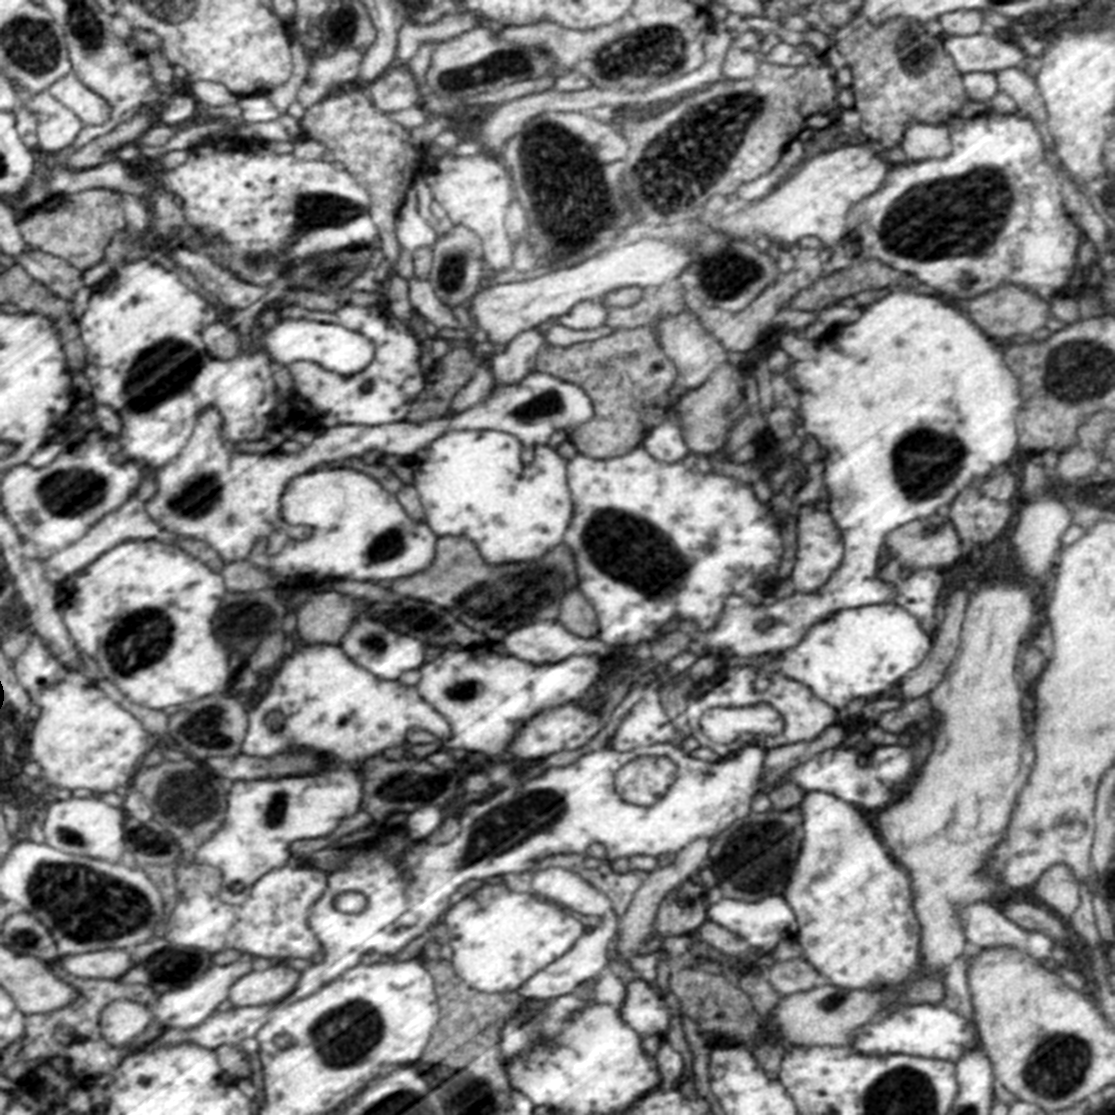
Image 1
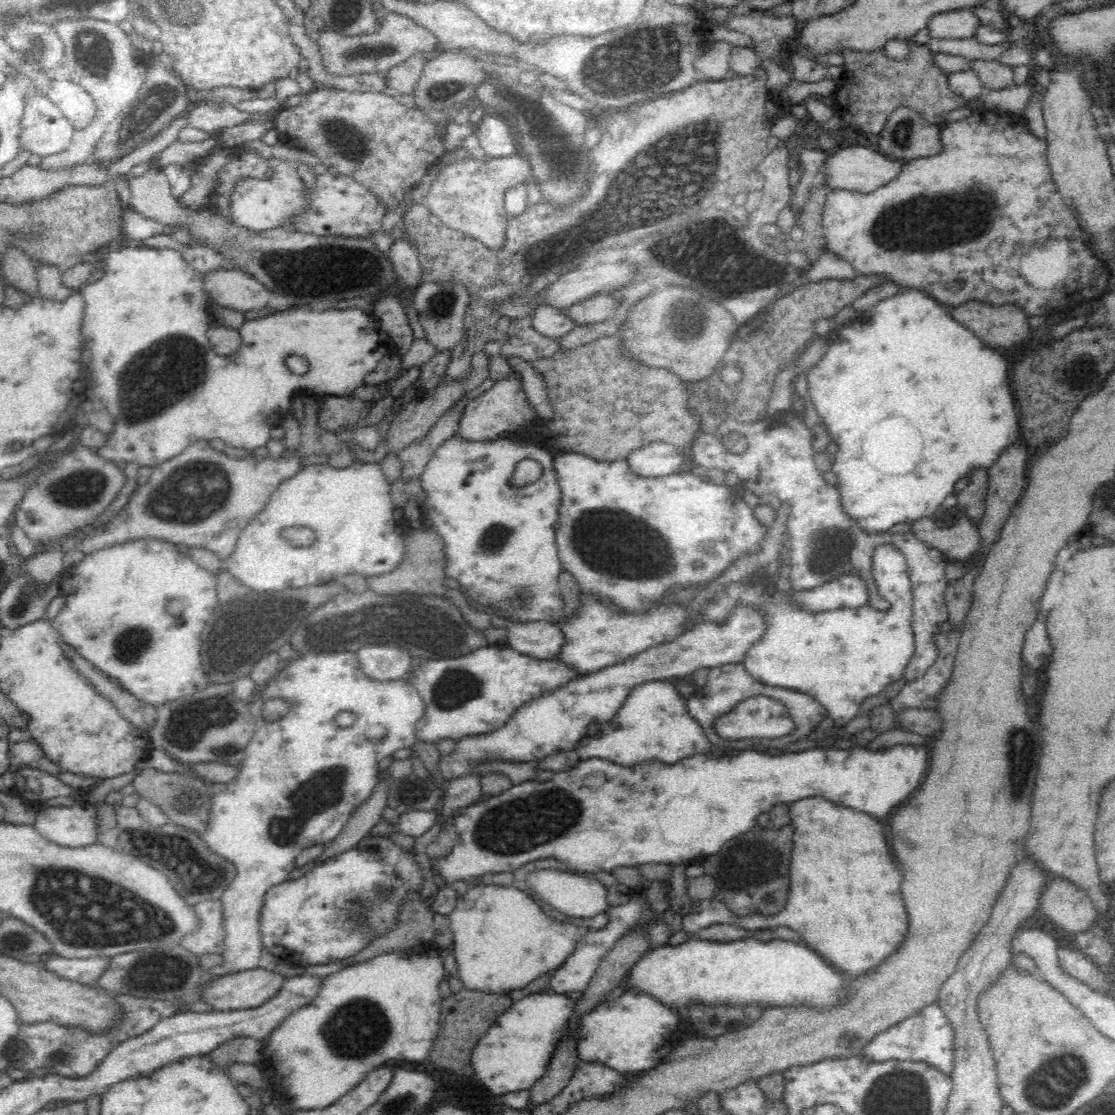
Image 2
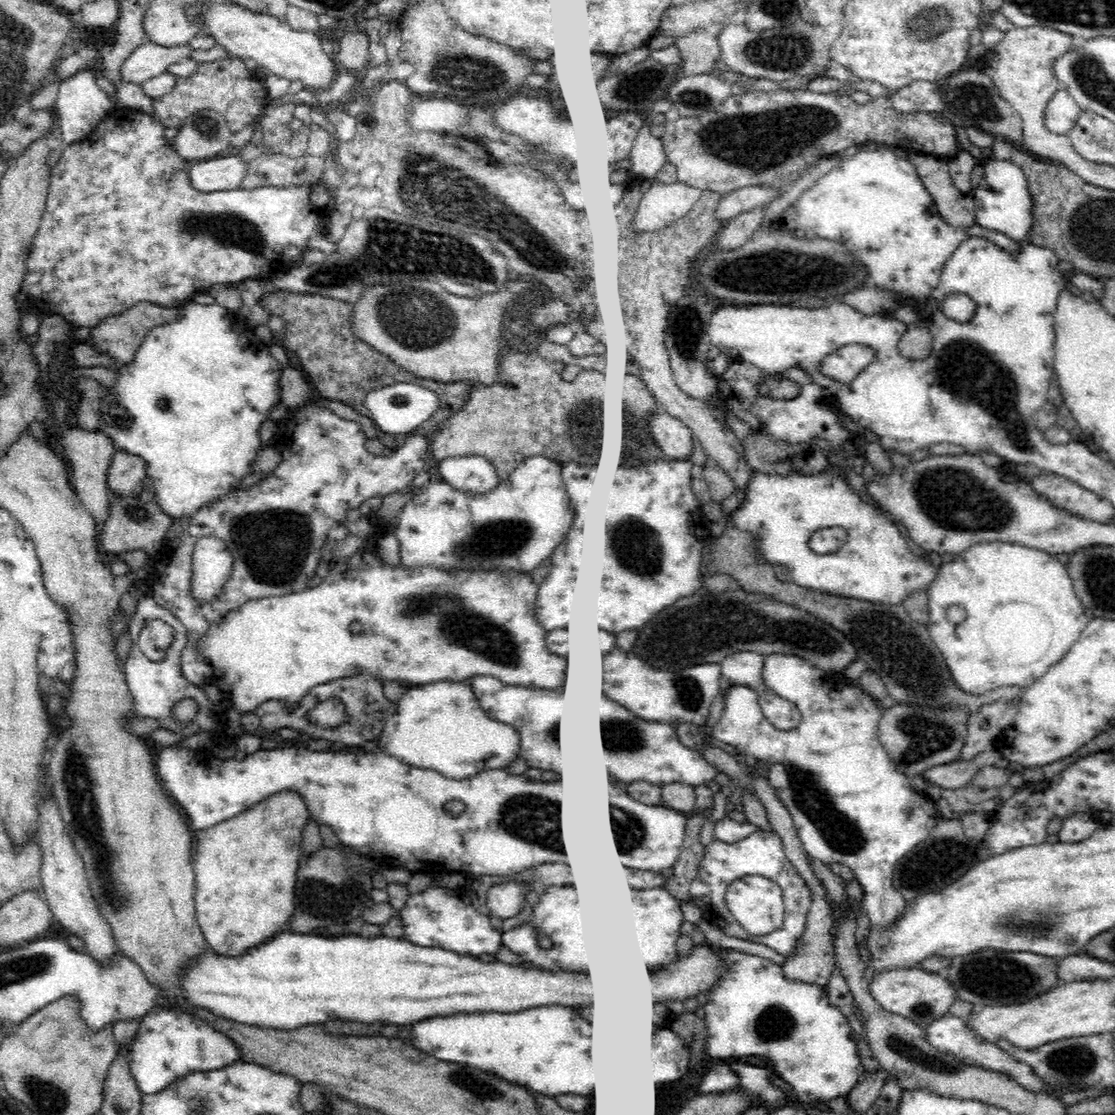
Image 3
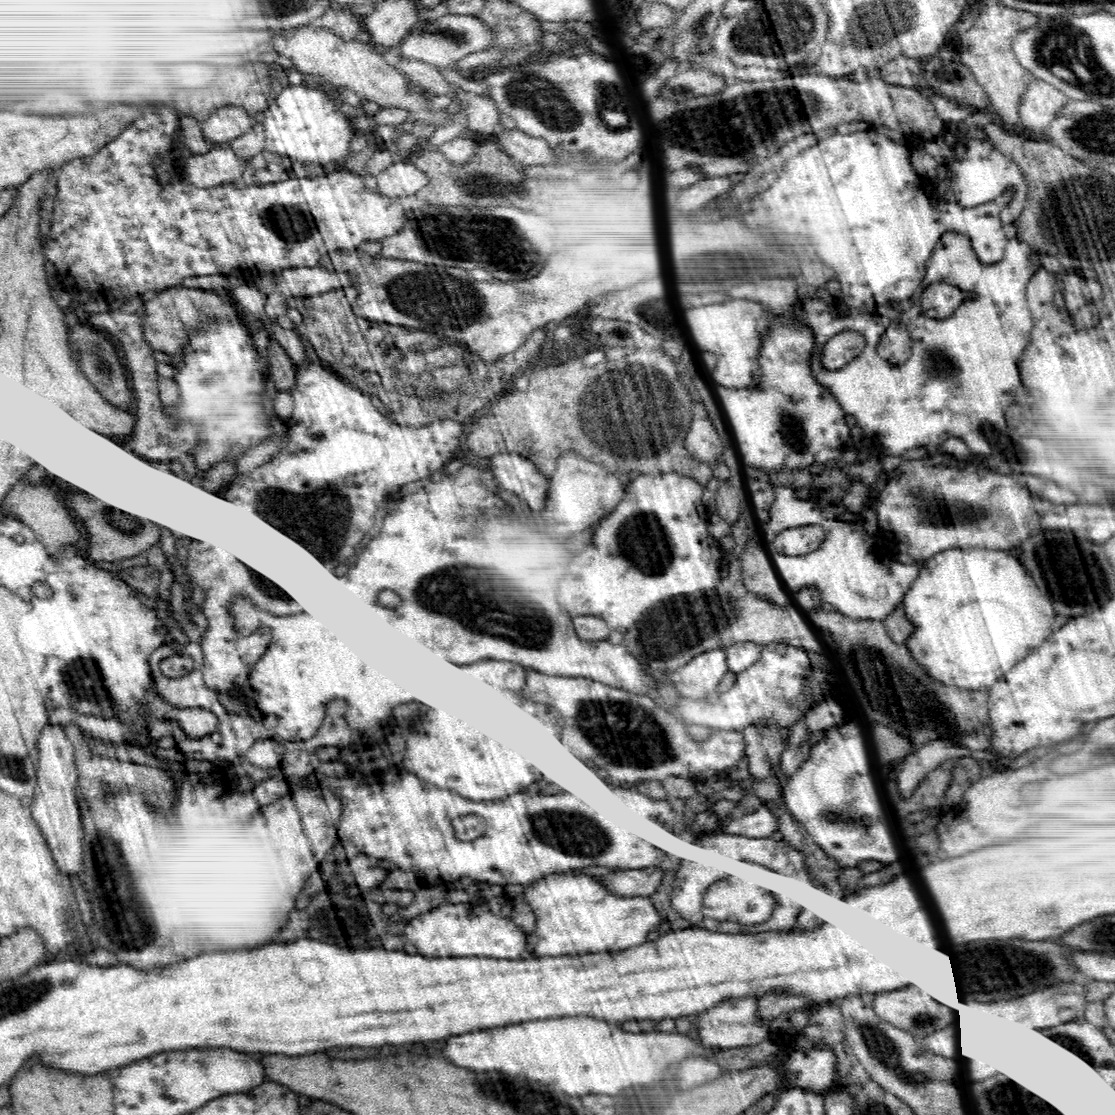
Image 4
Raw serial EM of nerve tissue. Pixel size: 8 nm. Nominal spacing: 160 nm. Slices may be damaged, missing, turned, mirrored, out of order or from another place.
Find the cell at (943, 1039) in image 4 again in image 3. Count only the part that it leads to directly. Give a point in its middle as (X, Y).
(1080, 1009)

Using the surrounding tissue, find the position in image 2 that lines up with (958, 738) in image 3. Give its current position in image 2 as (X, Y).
(176, 738)

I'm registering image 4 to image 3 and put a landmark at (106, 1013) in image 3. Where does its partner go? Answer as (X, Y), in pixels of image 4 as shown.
(107, 1039)

